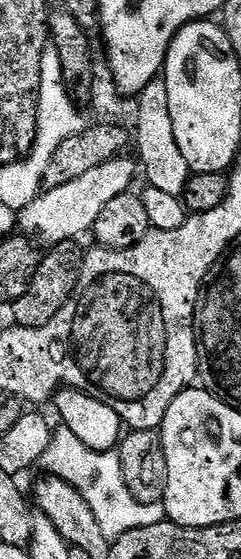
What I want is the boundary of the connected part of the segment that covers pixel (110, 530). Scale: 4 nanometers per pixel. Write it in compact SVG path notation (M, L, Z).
M58 426L54 430L51 445L47 453L43 453L39 467L45 475L54 475L67 481L67 485L71 485L81 494L87 505L91 505L91 513L95 513L103 529L103 537L110 541L128 531L166 522L164 502L140 503L135 501L135 497L131 497L131 489L127 489L123 481L121 457L116 450L87 449L87 445L83 445L83 441L79 441L79 437L71 433L71 429Z

